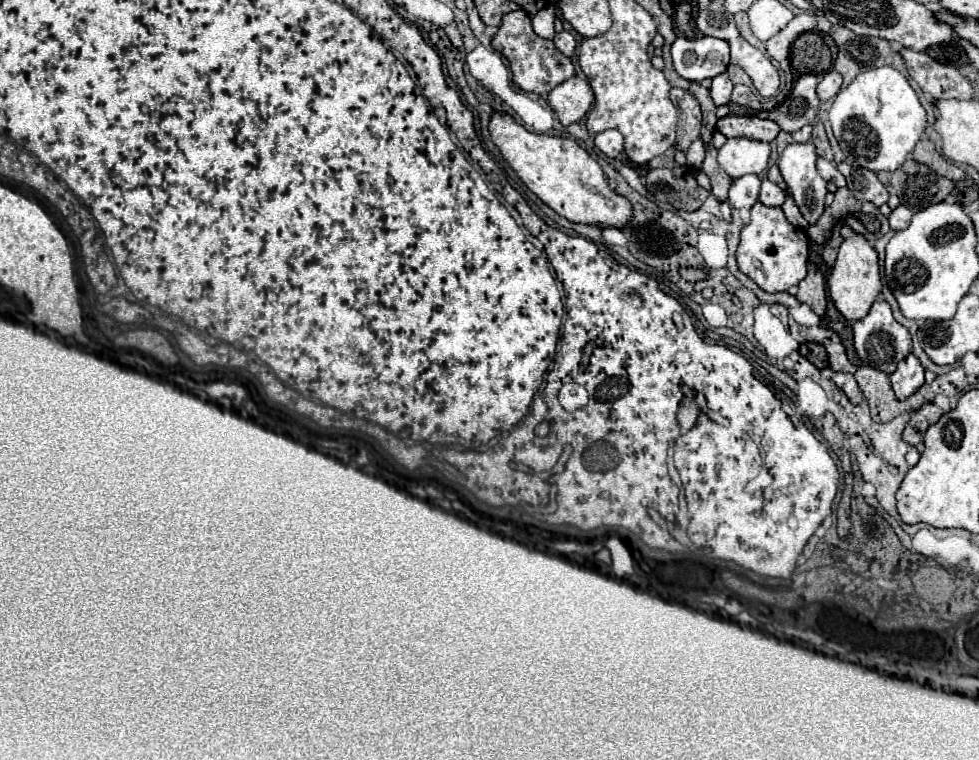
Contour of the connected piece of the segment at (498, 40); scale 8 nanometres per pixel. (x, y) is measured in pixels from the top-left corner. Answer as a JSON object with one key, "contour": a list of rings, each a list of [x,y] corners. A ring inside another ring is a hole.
{"contour":[[[511,12],[503,16],[503,22],[499,26],[499,32],[493,38],[493,48],[499,50],[509,60],[509,68],[513,72],[513,82],[523,92],[535,92],[535,94],[549,94],[557,84],[571,78],[575,74],[571,58],[565,54],[559,54],[553,40],[545,40],[537,36],[531,28],[531,18],[527,12]]]}

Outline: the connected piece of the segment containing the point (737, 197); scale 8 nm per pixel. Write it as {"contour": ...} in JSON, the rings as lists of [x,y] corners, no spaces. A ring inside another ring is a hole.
{"contour":[[[755,174],[739,176],[731,184],[727,202],[731,204],[731,208],[737,208],[737,210],[751,208],[759,198],[759,186],[761,186],[761,180]]]}

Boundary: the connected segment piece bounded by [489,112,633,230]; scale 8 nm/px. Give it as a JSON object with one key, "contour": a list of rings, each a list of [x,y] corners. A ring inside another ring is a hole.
{"contour":[[[495,112],[489,122],[489,132],[503,158],[525,182],[525,186],[537,194],[559,216],[591,226],[623,228],[631,222],[631,202],[609,188],[603,168],[573,140],[547,134],[535,134],[517,124],[509,114]]]}

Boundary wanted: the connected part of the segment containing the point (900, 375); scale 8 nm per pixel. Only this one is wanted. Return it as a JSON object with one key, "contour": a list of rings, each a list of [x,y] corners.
{"contour":[[[909,354],[905,360],[901,360],[897,370],[891,374],[891,386],[899,400],[905,400],[915,390],[919,390],[923,384],[925,384],[923,366],[915,354]]]}

